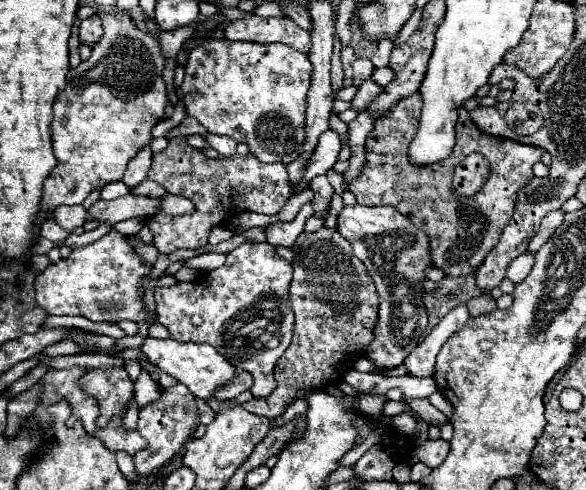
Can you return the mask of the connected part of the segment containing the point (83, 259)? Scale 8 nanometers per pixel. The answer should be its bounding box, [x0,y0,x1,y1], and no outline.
[36,229,154,321]

